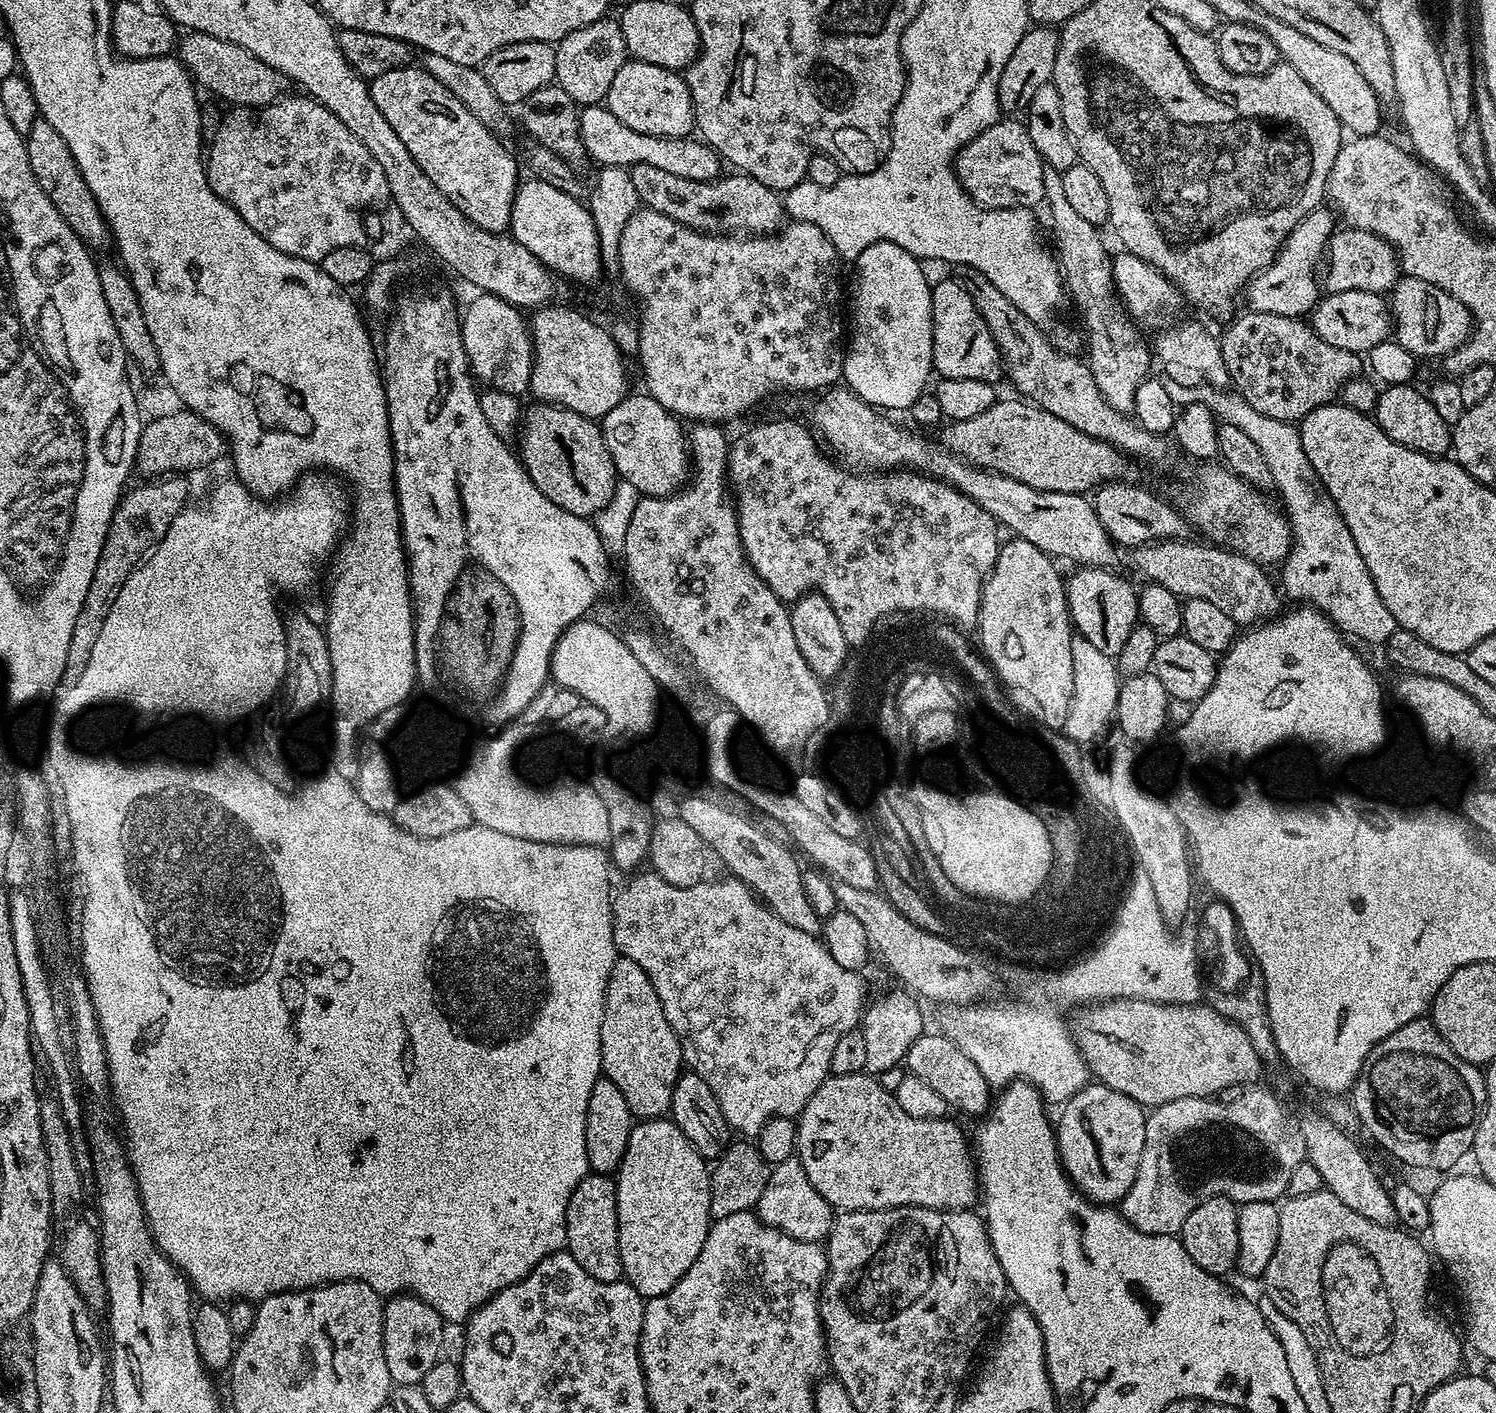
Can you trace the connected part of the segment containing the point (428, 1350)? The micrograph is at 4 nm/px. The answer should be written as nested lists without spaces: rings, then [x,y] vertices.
[[[397,1294],[385,1303],[382,1338],[386,1370],[390,1370],[393,1385],[420,1385],[422,1378],[426,1378],[426,1370],[430,1370],[430,1366],[441,1359],[440,1343],[444,1340],[444,1328],[446,1322],[438,1314],[438,1310],[414,1295]]]

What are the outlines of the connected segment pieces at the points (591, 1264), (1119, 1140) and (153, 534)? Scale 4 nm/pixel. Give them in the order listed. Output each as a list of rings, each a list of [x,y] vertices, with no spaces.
[[[589,1174],[570,1194],[570,1202],[566,1206],[566,1251],[590,1274],[590,1278],[598,1278],[598,1282],[614,1282],[624,1280],[624,1267],[618,1250],[618,1214],[616,1213],[616,1181],[608,1174]]]
[[[1089,1082],[1082,1090],[1075,1092],[1068,1099],[1068,1103],[1059,1109],[1060,1121],[1055,1121],[1056,1129],[1056,1148],[1060,1151],[1060,1162],[1064,1166],[1064,1171],[1068,1173],[1069,1180],[1076,1185],[1083,1195],[1087,1196],[1093,1204],[1097,1206],[1116,1206],[1124,1199],[1130,1186],[1134,1186],[1134,1178],[1138,1174],[1138,1162],[1142,1162],[1142,1146],[1146,1146],[1146,1112],[1138,1101],[1132,1100],[1126,1094],[1118,1094],[1118,1090],[1110,1090],[1099,1082]]]
[[[172,474],[159,482],[149,483],[152,484],[149,488],[125,491],[108,527],[98,566],[94,566],[94,578],[90,578],[86,602],[82,602],[78,622],[74,622],[74,634],[70,634],[70,650],[66,654],[64,667],[65,685],[74,686],[78,678],[82,678],[82,670],[86,670],[86,662],[90,662],[90,654],[94,651],[94,642],[98,642],[98,634],[102,634],[102,622],[110,606],[114,606],[114,598],[118,598],[118,590],[122,590],[133,570],[144,563],[166,534],[170,522],[174,522],[176,515],[185,507],[188,484],[183,479],[183,475]]]

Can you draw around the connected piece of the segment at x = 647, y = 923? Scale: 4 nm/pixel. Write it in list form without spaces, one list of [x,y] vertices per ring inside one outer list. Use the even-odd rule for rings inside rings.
[[[651,870],[645,872],[645,876],[633,875],[631,877],[633,880],[617,896],[615,893],[611,897],[612,933],[617,953],[630,958],[630,962],[638,962],[638,966],[646,970],[658,994],[658,1002],[662,1002],[666,1022],[670,1022],[670,1026],[676,1031],[676,1037],[679,1038],[681,1045],[686,1046],[691,1063],[692,1060],[696,1063],[693,1064],[694,1071],[704,1079],[706,1086],[710,1086],[710,1090],[714,1090],[714,1098],[718,1098],[718,1106],[722,1106],[722,1114],[726,1118],[729,1129],[736,1131],[737,1128],[740,1131],[737,1133],[752,1138],[773,1117],[799,1117],[805,1102],[816,1093],[818,1086],[826,1078],[822,1065],[830,1058],[838,1038],[842,1038],[842,1034],[853,1031],[854,1026],[861,1023],[862,1013],[866,1007],[863,975],[834,962],[830,950],[819,935],[803,932],[782,922],[782,918],[775,916],[771,908],[761,903],[752,889],[738,879],[712,881],[709,879],[707,882],[683,888],[670,886],[670,882],[666,882]]]

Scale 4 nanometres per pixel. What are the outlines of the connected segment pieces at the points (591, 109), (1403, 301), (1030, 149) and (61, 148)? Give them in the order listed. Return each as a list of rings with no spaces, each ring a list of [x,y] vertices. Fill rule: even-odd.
[[[589,104],[580,108],[580,137],[584,142],[584,151],[603,167],[622,167],[631,169],[633,164],[654,166],[658,170],[667,170],[678,174],[678,178],[691,180],[715,180],[721,175],[721,157],[703,140],[688,136],[651,136],[638,130],[630,130],[626,122],[618,122],[607,106]]]
[[[1401,275],[1397,279],[1396,285],[1390,289],[1390,311],[1396,343],[1410,350],[1410,354],[1417,358],[1443,358],[1455,348],[1461,348],[1474,331],[1472,311],[1462,306],[1458,298],[1446,294],[1446,290],[1422,278]]]
[[[1001,118],[995,124],[986,129],[982,134],[975,136],[966,147],[961,148],[958,153],[958,179],[964,191],[967,192],[970,199],[975,204],[980,205],[981,208],[1031,208],[1035,209],[1044,204],[1044,169],[1046,167],[1044,159],[1038,154],[1038,150],[1034,150],[1034,142],[1030,142],[1030,134],[1028,133],[1027,123],[1021,122],[1020,124],[1016,118]]]
[[[38,118],[31,130],[26,133],[26,143],[30,170],[34,170],[34,178],[38,182],[38,186],[42,186],[42,194],[46,194],[46,198],[50,198],[50,202],[54,202],[54,210],[58,210],[58,214],[62,214],[62,218],[68,223],[70,230],[74,230],[76,237],[89,249],[97,250],[96,248],[104,248],[107,244],[109,247],[108,219],[102,214],[94,194],[90,194],[90,186],[86,186],[86,178],[82,178],[82,170],[78,170],[78,162],[74,158],[74,154],[70,154],[70,146],[66,146],[66,138],[62,138],[58,134],[58,130],[54,130],[54,126],[50,126],[48,120]]]

